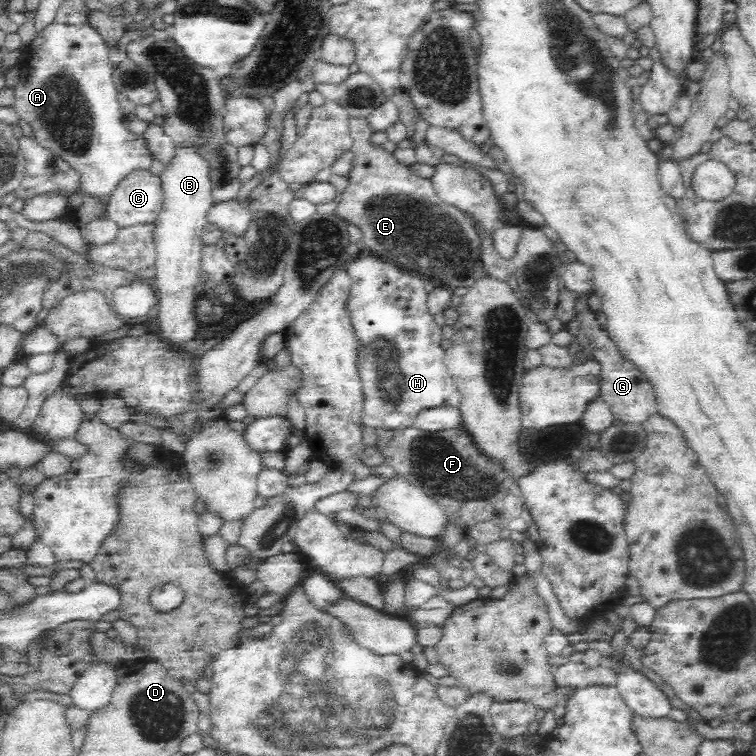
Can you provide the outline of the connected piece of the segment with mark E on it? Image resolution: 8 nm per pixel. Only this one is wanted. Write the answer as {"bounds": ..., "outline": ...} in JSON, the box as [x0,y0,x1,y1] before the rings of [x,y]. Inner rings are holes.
{"bounds":[334,115,487,288],"outline":[[[351,115],[349,130],[353,139],[352,166],[342,200],[334,212],[358,225],[364,244],[376,254],[388,262],[400,262],[424,278],[432,276],[434,282],[444,287],[468,288],[484,278],[487,272],[480,256],[481,240],[470,219],[452,204],[442,202],[431,180],[416,175],[412,167],[398,160],[376,160],[386,156],[378,156],[380,152],[374,150],[380,147],[370,145],[374,131],[365,118]]]}

